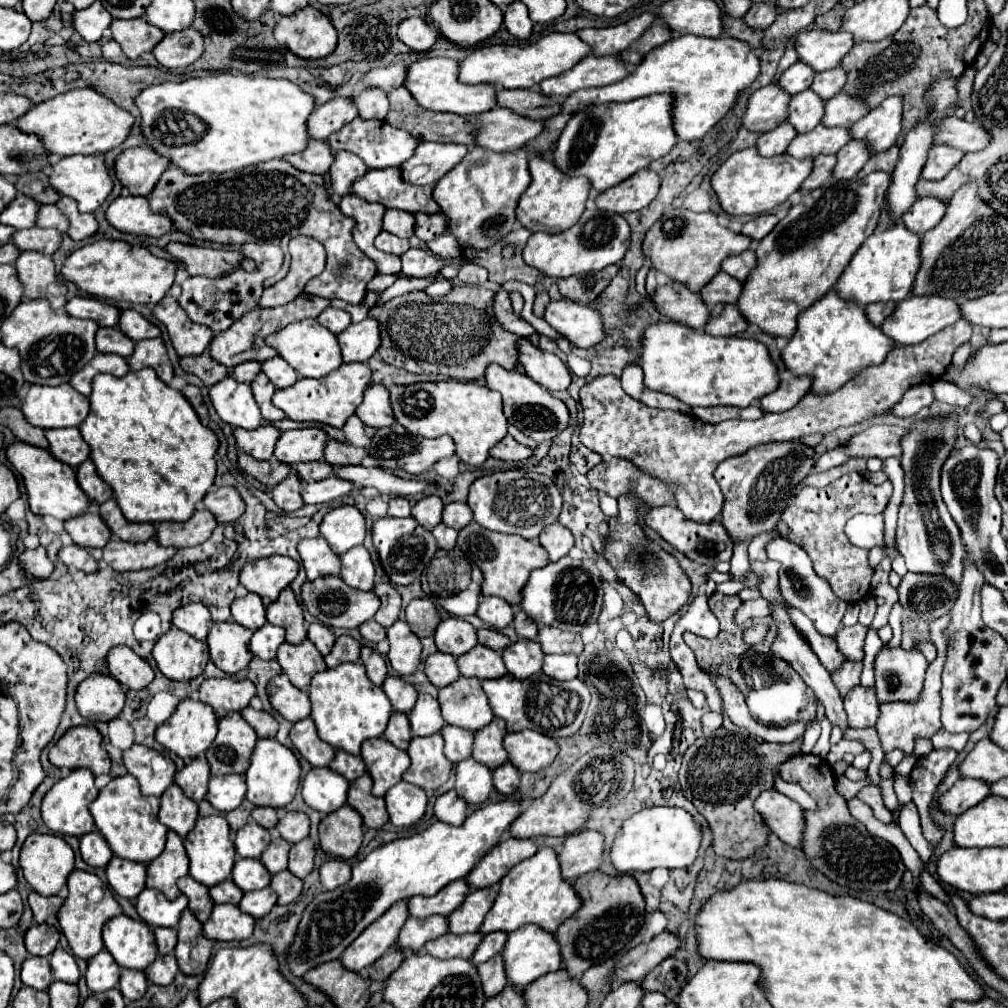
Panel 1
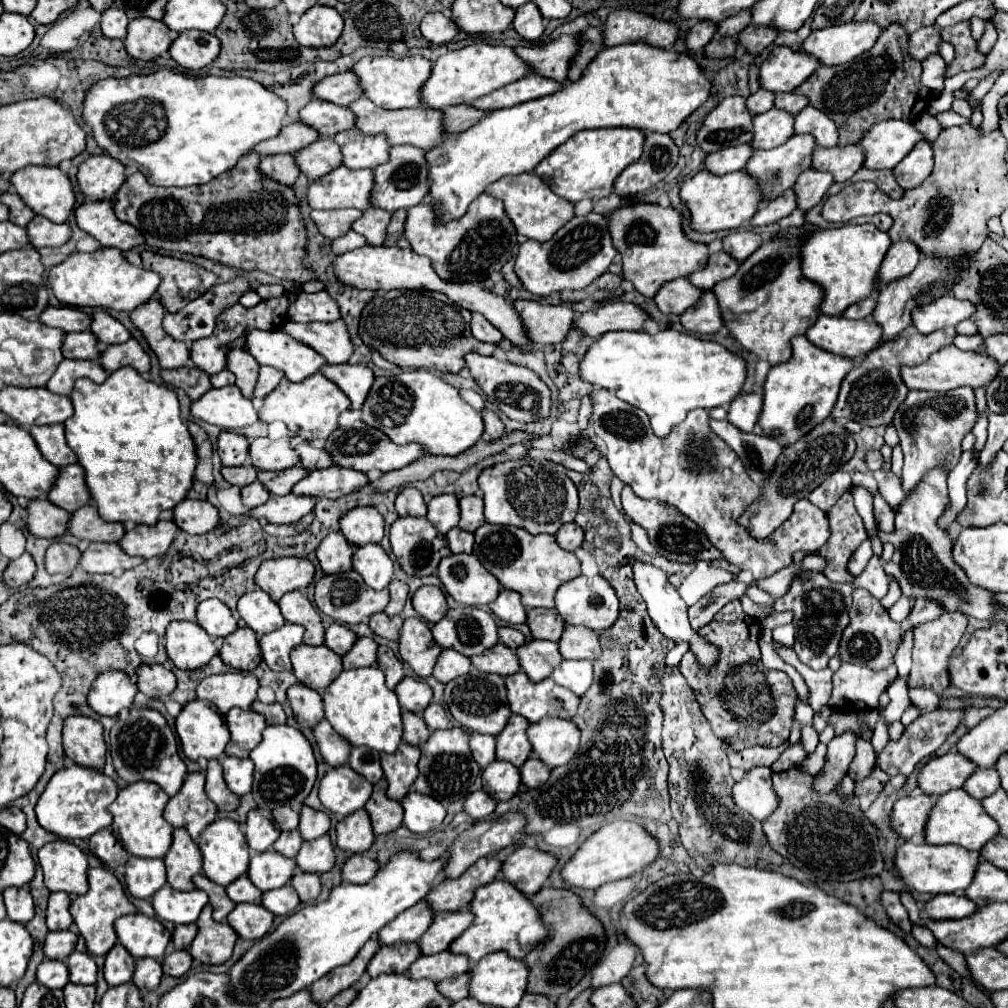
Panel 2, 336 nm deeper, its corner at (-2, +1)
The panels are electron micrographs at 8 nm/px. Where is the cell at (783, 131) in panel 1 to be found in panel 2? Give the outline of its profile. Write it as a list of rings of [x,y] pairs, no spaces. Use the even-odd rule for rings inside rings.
[[[749,143],[737,145],[737,147],[725,147],[721,151],[709,153],[703,165],[707,171],[711,171],[715,175],[725,175],[725,173],[745,169],[749,155],[753,155],[753,147],[749,147]]]

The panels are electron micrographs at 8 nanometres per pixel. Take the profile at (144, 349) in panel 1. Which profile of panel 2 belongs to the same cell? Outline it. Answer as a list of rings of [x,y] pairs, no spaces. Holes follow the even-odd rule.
[[[129,339],[121,345],[107,345],[101,353],[101,365],[105,371],[117,371],[121,367],[133,367],[141,375],[147,375],[151,369],[151,359],[137,339]]]

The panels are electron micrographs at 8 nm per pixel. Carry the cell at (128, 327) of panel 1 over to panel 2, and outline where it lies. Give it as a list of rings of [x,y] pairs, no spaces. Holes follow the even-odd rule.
[[[97,311],[93,313],[93,323],[91,323],[91,333],[97,335],[97,339],[105,345],[113,343],[125,343],[123,339],[129,339],[131,333],[107,311]]]

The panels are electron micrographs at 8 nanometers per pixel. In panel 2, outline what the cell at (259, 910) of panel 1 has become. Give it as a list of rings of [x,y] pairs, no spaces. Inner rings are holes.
[[[291,885],[263,893],[263,907],[273,915],[291,915],[299,909],[299,905],[301,901]]]

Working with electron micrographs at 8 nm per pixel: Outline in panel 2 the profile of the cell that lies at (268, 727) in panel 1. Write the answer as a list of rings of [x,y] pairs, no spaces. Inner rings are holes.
[[[253,701],[251,709],[257,711],[257,713],[261,713],[261,715],[267,719],[269,725],[283,725],[285,719],[287,719],[287,717],[285,717],[285,711],[283,711],[283,707],[281,707],[279,703],[265,705],[265,703],[261,703],[261,701]]]

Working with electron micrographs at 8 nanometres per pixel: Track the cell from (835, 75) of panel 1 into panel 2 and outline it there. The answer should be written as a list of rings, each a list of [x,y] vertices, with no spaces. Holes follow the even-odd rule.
[[[797,91],[791,93],[777,93],[775,95],[775,107],[779,109],[787,109],[789,113],[799,113],[801,109],[805,109],[809,105],[809,99],[805,95],[797,95]]]

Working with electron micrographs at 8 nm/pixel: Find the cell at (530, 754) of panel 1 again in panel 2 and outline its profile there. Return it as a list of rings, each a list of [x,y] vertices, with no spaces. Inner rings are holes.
[[[541,719],[527,729],[533,753],[549,767],[565,765],[579,747],[579,729],[571,721]]]

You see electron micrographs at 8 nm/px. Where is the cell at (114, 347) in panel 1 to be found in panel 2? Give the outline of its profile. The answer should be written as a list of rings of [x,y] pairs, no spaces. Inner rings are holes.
[[[91,331],[67,333],[63,341],[63,355],[67,359],[99,359],[103,345]]]

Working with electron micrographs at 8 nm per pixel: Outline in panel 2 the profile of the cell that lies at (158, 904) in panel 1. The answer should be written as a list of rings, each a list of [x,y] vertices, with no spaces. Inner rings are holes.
[[[165,885],[161,887],[161,891],[153,895],[151,903],[153,903],[157,917],[163,921],[195,923],[195,921],[173,921],[173,919],[197,919],[201,909],[207,905],[207,895],[199,889],[183,893]]]

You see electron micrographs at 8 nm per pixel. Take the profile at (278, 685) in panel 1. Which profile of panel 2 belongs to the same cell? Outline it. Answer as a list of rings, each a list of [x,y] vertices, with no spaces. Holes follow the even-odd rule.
[[[295,683],[287,691],[287,699],[295,713],[295,719],[303,727],[315,727],[323,717],[323,701],[315,689],[309,689],[301,683]]]

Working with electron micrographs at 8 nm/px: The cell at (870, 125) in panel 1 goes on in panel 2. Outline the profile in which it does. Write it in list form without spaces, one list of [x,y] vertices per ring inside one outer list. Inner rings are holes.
[[[817,147],[813,151],[813,167],[819,171],[833,173],[835,181],[849,181],[863,167],[865,153],[861,147]]]

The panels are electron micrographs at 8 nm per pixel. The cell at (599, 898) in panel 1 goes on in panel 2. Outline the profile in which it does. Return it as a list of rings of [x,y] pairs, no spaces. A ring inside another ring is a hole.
[[[543,887],[537,895],[531,897],[537,905],[541,919],[549,927],[549,937],[539,943],[527,957],[525,963],[529,967],[529,993],[543,993],[549,999],[557,999],[561,993],[575,987],[601,959],[607,943],[603,923],[583,905],[581,897],[569,889]]]

